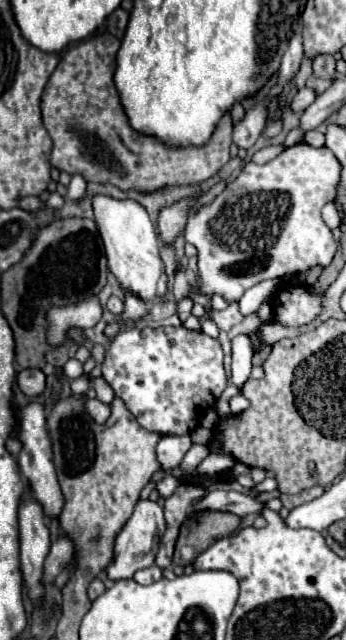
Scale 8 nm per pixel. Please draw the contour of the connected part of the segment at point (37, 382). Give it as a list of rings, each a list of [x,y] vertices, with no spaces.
[[[37,368],[21,370],[21,372],[17,374],[17,384],[19,384],[21,392],[23,392],[25,396],[29,396],[29,398],[41,396],[41,394],[45,392],[45,386],[47,386],[45,374],[43,374],[41,370],[37,370]]]

